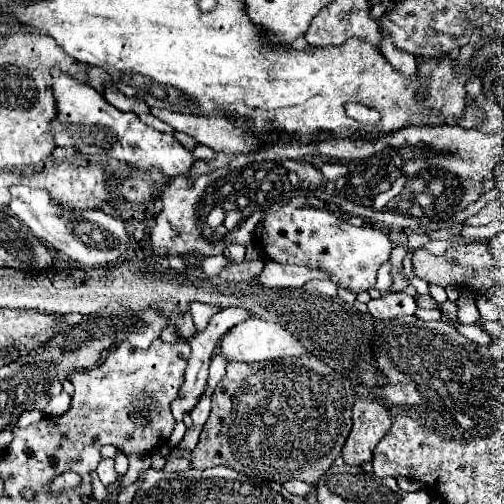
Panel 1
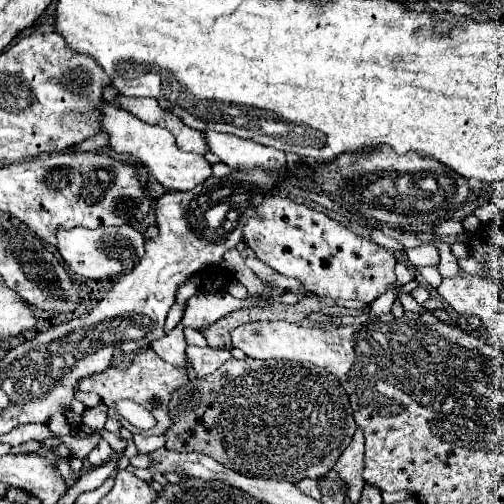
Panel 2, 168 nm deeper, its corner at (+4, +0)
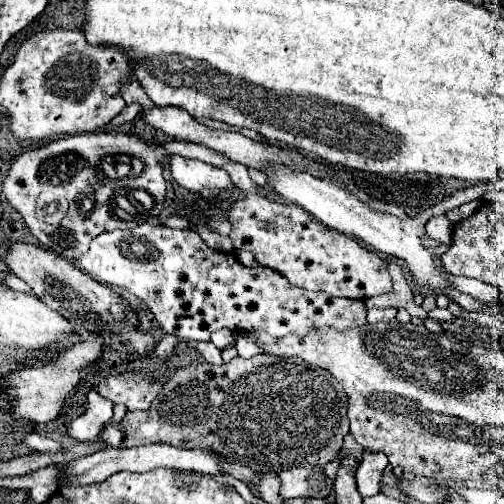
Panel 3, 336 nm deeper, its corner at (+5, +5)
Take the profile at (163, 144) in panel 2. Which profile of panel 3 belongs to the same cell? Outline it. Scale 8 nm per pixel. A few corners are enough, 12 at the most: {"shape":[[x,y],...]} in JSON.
{"shape":[[167,155],[171,177],[189,191],[231,187],[223,169]]}

